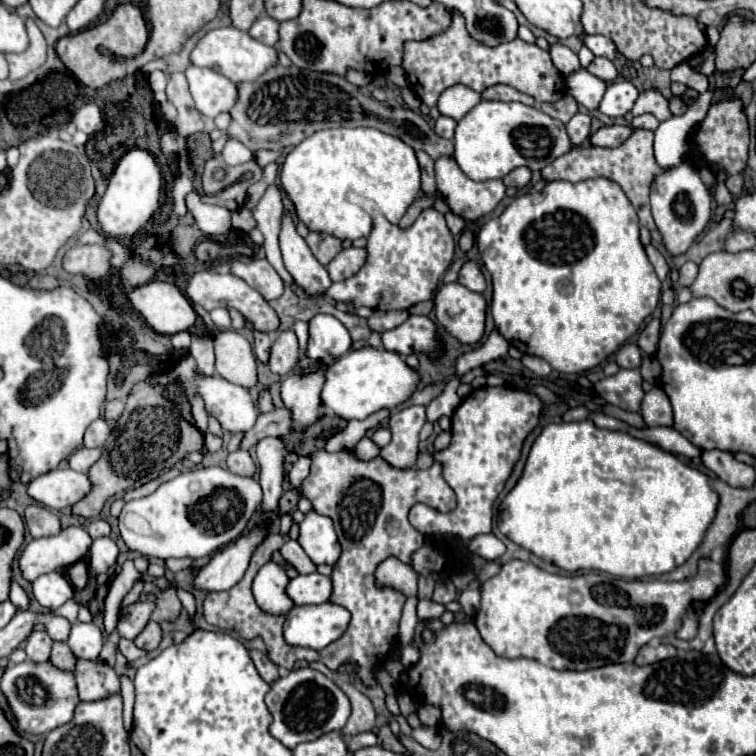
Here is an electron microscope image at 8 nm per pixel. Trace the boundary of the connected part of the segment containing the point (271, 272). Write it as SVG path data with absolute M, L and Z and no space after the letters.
M254 259L252 263L232 263L232 275L244 279L252 289L256 289L262 297L280 297L284 293L284 281L276 273L276 269L266 259Z

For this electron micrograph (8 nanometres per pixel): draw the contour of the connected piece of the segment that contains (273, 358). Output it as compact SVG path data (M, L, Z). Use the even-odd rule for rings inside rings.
M292 329L288 331L280 331L272 343L272 353L270 353L270 371L276 375L288 375L294 365L300 359L300 347L298 347L298 339L294 335Z

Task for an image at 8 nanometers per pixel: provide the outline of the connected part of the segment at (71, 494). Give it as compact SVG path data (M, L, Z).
M72 469L48 471L28 485L28 495L50 509L64 509L78 503L92 489L88 473L78 473Z

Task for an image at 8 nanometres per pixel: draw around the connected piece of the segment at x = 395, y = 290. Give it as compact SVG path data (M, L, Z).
M424 209L414 225L404 231L398 225L390 225L380 213L376 213L374 229L372 235L368 235L366 249L368 263L364 263L364 267L350 279L332 283L328 297L334 301L352 301L356 307L366 305L372 309L398 311L434 297L440 277L454 257L454 237L444 215L434 209Z

